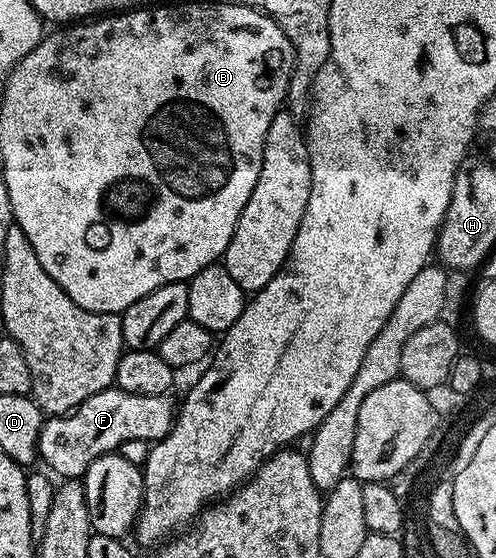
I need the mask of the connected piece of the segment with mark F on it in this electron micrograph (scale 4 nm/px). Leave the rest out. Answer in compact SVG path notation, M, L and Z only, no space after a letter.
M116 386L104 388L99 394L87 398L74 412L66 412L64 416L50 416L42 423L39 442L37 443L37 454L40 463L45 463L44 467L50 473L58 472L61 478L81 478L84 477L87 466L95 462L108 452L116 452L131 438L139 438L156 442L163 439L170 430L173 429L173 418L175 415L175 400L173 404L172 395L164 396L144 396L143 394L127 394L122 388Z

